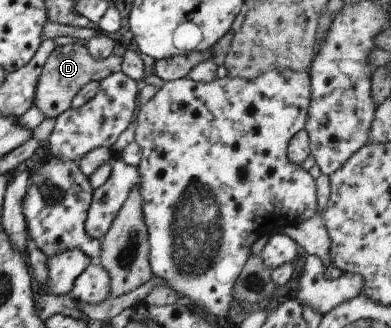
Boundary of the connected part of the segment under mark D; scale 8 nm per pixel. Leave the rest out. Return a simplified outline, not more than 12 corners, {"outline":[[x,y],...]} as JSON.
{"outline":[[83,41],[55,46],[42,66],[33,106],[44,118],[71,107],[88,82],[120,70],[94,59]]}

